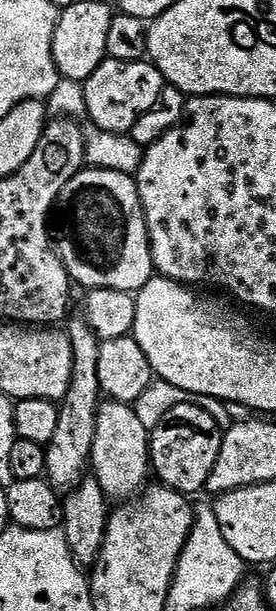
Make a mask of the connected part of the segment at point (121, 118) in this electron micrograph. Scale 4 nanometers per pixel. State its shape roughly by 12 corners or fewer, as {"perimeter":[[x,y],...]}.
{"perimeter":[[107,57],[84,83],[99,130],[129,134],[160,100],[149,60]]}

